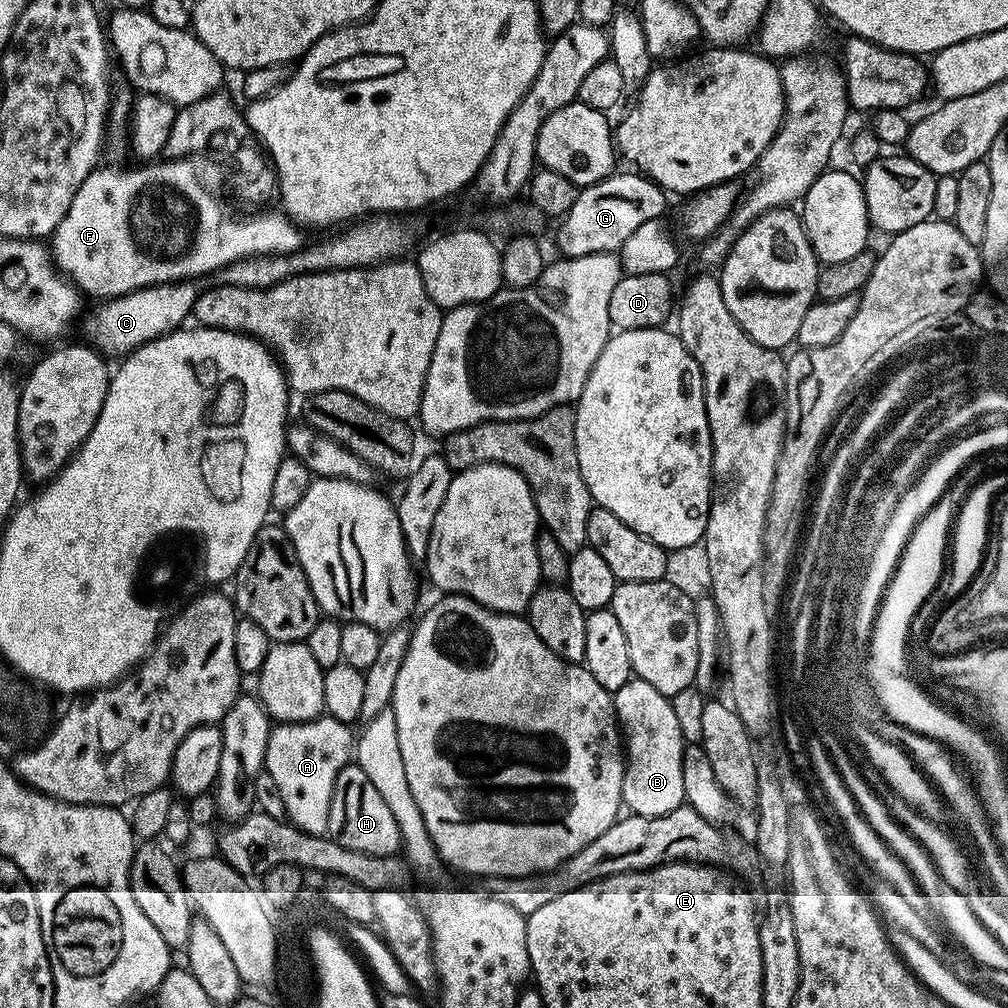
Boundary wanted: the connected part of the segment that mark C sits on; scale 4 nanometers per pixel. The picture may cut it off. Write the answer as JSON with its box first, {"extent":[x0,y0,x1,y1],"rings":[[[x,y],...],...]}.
{"extent":[83,280,202,358],"rings":[[[180,280],[176,284],[139,288],[124,296],[113,296],[97,303],[100,305],[88,317],[83,317],[87,343],[105,357],[123,358],[146,342],[177,331],[191,317],[194,302],[202,291],[201,285],[198,285],[196,280]]]}

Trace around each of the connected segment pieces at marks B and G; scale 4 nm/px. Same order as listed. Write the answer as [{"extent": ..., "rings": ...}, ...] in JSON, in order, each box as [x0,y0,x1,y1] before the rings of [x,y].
[{"extent":[614,679,686,816],"rings":[[[631,679],[614,693],[614,703],[619,727],[622,729],[622,740],[626,745],[626,763],[624,765],[624,781],[622,782],[622,804],[634,816],[661,816],[670,814],[670,810],[681,807],[685,803],[682,786],[682,762],[686,741],[682,734],[682,726],[678,726],[678,714],[674,714],[674,706],[669,697],[663,696],[650,682]]]},{"extent":[556,170,669,258],"rings":[[[636,170],[620,171],[613,171],[612,175],[607,176],[605,180],[586,184],[580,188],[574,206],[570,206],[568,213],[557,223],[560,225],[556,228],[556,248],[560,251],[561,257],[582,258],[599,252],[616,252],[626,242],[626,238],[630,238],[630,234],[634,234],[634,230],[638,230],[638,226],[651,220],[661,219],[665,215],[664,207],[667,206],[669,197],[659,184]]]}]

